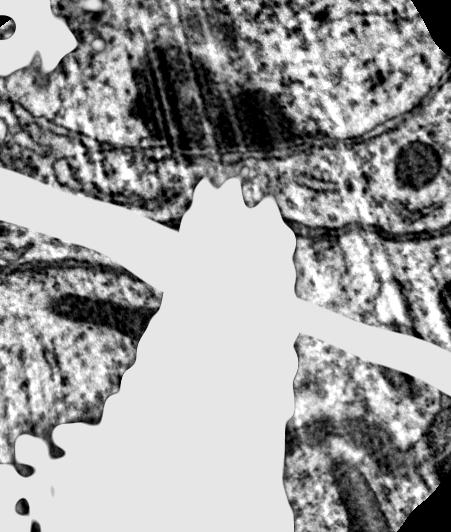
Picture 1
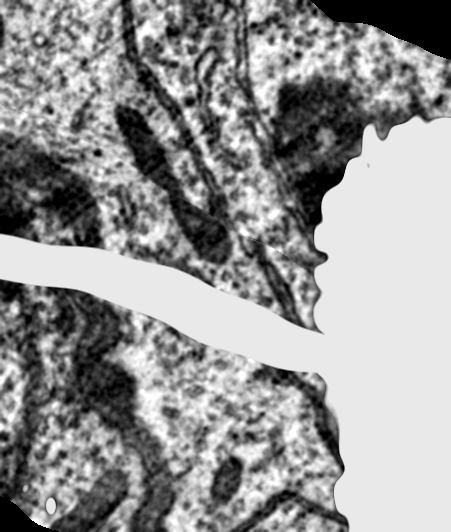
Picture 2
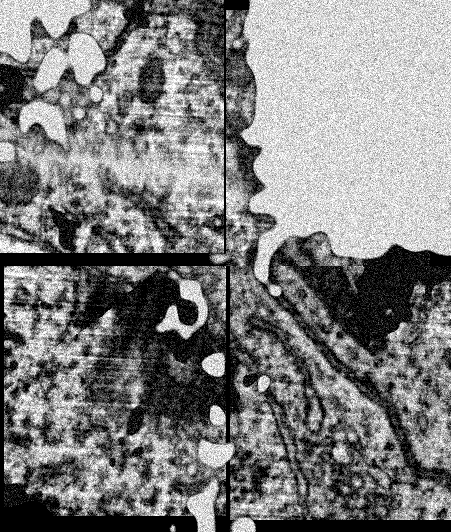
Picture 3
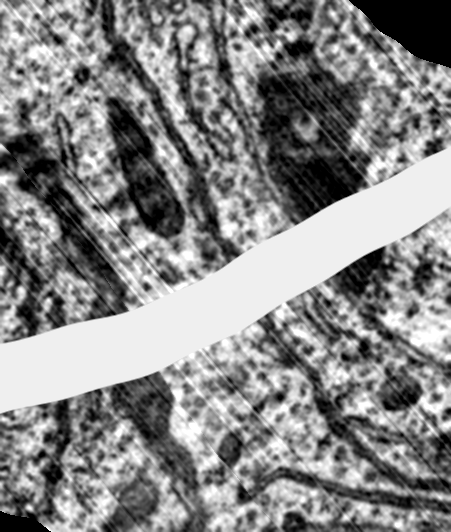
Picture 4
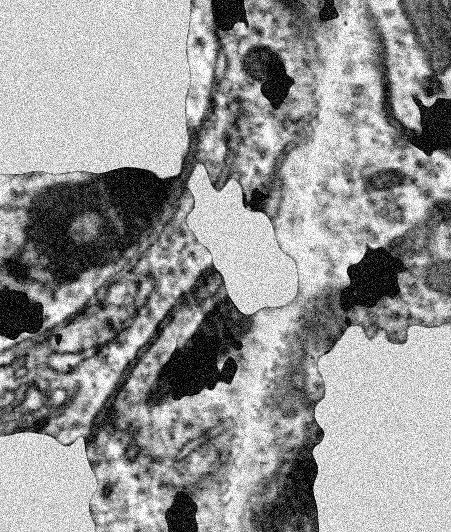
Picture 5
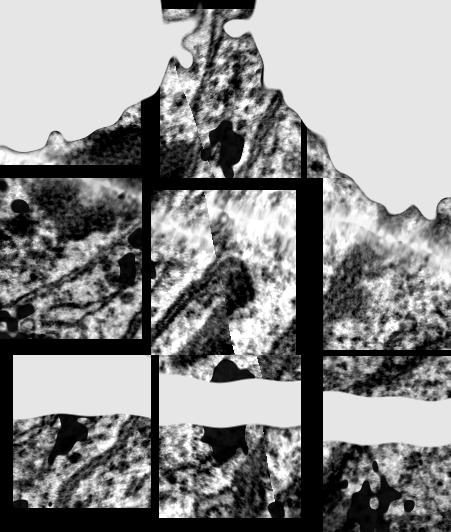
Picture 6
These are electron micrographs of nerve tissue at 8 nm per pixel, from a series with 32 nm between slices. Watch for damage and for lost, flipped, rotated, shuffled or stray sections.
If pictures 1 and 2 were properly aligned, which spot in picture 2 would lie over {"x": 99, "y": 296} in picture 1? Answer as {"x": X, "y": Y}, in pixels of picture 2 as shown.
{"x": 158, "y": 140}

